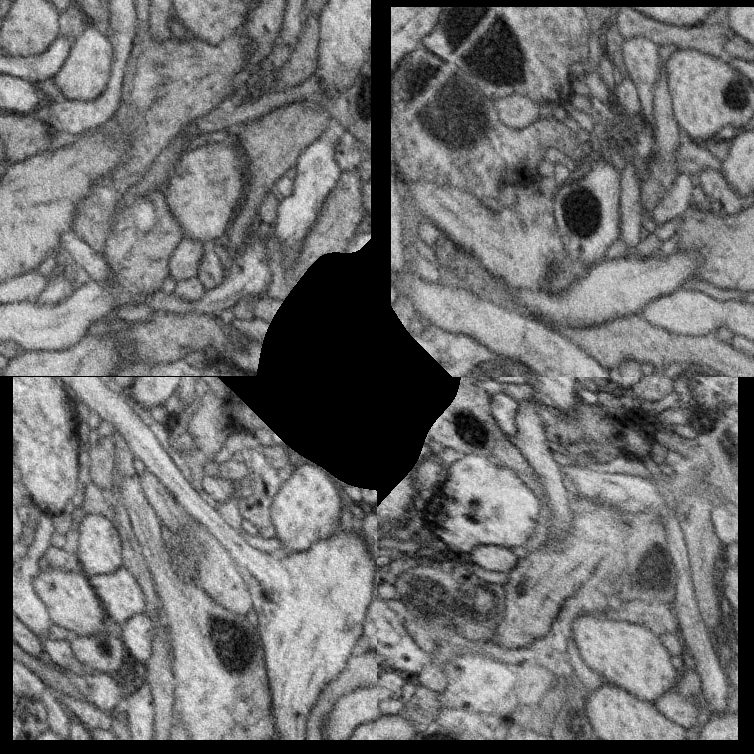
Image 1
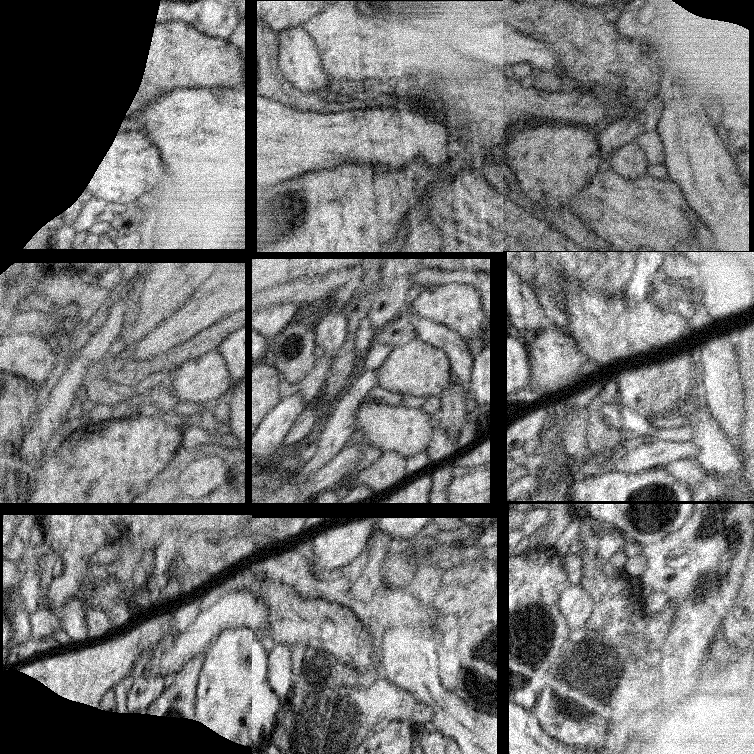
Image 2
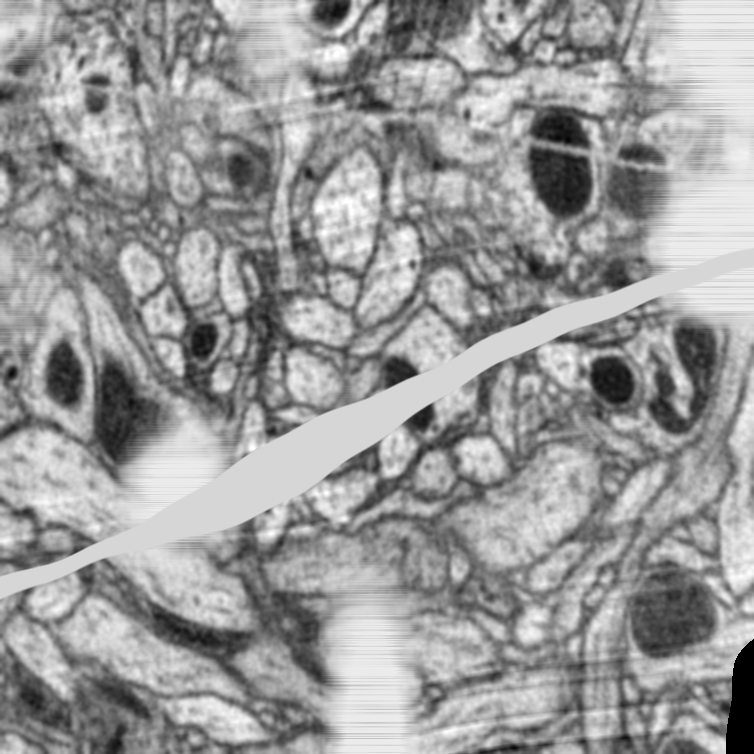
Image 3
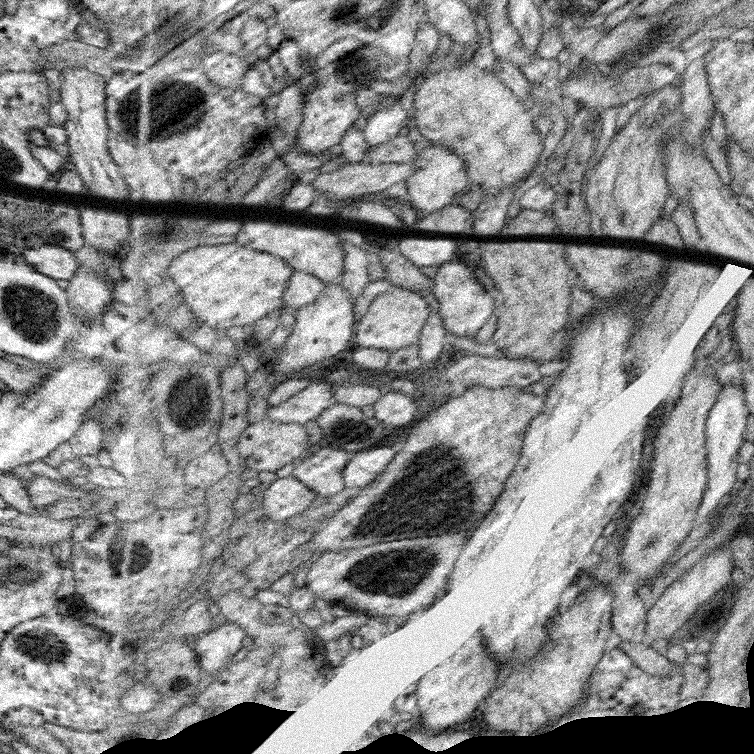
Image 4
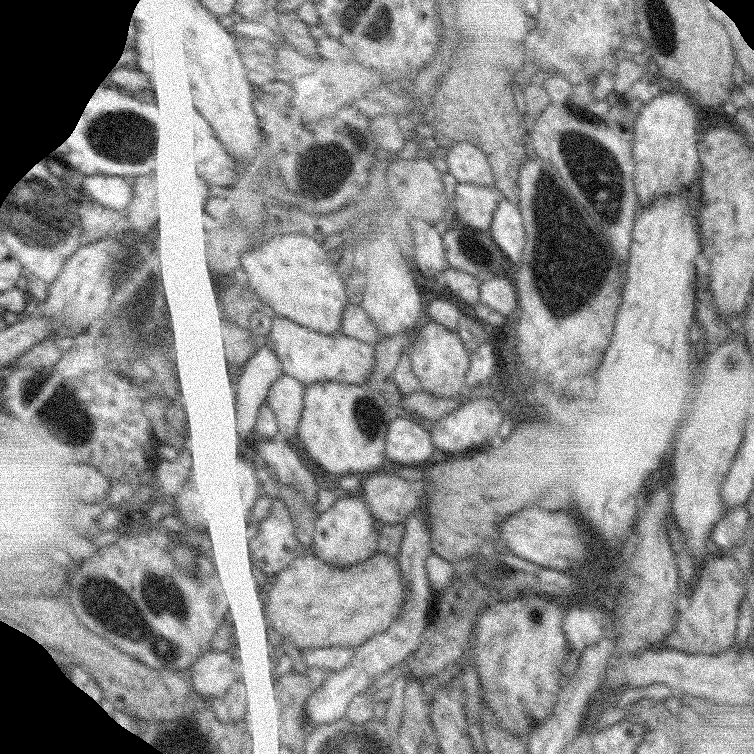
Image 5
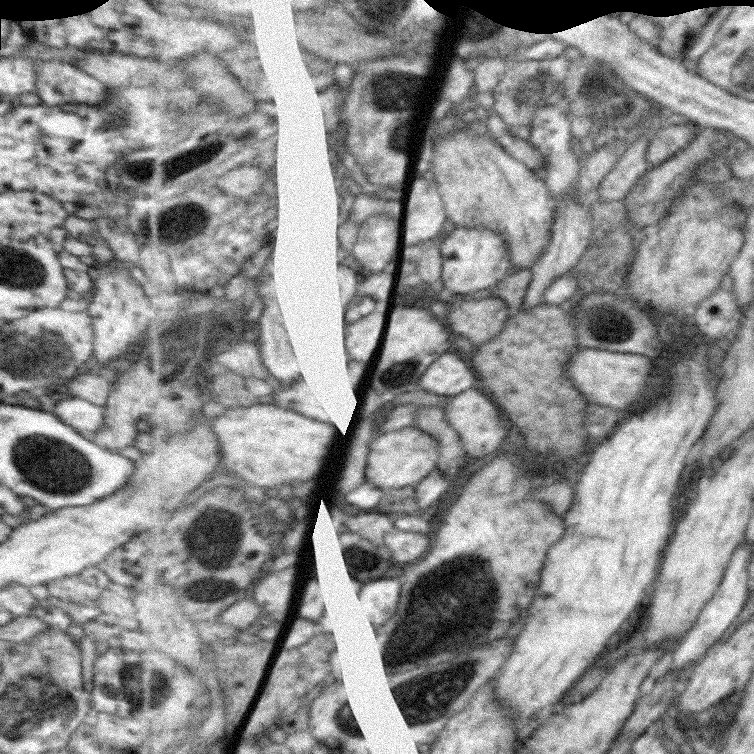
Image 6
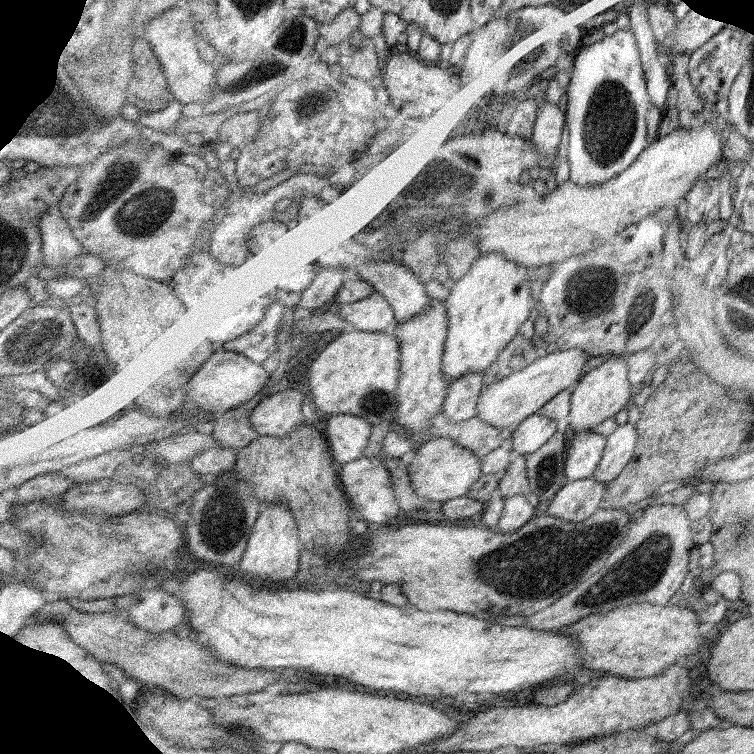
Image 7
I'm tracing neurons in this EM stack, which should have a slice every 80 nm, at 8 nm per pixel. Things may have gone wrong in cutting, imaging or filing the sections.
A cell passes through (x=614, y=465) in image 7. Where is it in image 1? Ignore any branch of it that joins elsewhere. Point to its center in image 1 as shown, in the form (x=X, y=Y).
(x=100, y=551)

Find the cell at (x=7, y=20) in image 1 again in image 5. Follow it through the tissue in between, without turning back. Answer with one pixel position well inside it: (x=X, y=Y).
(x=441, y=362)

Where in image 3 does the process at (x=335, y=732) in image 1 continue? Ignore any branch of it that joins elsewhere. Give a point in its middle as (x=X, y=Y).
(x=48, y=600)

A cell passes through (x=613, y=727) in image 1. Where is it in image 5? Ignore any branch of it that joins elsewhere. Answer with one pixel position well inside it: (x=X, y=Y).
(x=307, y=355)

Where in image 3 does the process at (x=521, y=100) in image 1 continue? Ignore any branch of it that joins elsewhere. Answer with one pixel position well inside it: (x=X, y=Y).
(x=591, y=241)

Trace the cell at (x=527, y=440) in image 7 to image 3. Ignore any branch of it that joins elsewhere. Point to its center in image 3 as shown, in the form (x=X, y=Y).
(x=231, y=286)

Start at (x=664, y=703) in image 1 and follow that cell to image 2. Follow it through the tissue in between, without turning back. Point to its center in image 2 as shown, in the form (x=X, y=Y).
(x=385, y=476)

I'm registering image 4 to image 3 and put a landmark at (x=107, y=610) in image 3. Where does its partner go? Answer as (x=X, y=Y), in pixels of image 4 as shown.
(x=629, y=548)

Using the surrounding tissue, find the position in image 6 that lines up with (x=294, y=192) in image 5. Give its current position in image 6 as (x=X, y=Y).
(x=207, y=508)

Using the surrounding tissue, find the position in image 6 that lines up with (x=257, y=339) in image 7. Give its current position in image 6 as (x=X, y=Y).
(x=425, y=254)

